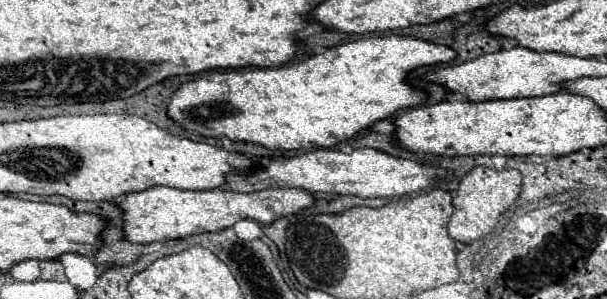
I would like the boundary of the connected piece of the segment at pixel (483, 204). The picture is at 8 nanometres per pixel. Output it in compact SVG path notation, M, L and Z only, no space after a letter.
M478 166L472 172L468 172L454 194L454 214L450 216L450 222L448 222L450 238L462 244L472 244L478 238L492 232L498 218L518 200L520 186L522 186L522 174L518 170L498 172L494 168Z

